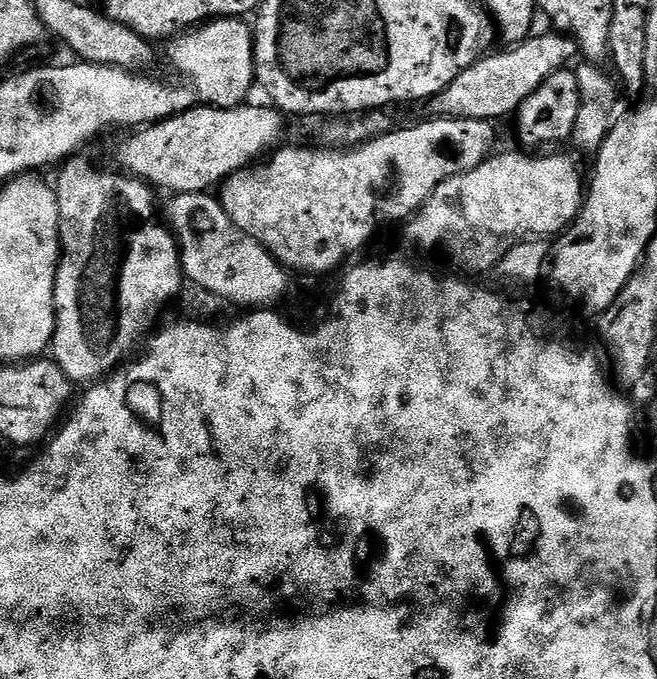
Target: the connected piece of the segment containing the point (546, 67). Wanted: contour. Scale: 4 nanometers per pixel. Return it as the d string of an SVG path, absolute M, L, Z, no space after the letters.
M549 33L550 34L544 36L539 36L539 34L533 35L521 44L505 49L504 51L506 52L500 54L491 53L481 57L464 70L450 86L444 88L439 95L429 100L428 107L430 107L431 110L429 113L436 118L490 120L496 122L499 121L498 118L502 118L508 114L510 116L518 112L521 103L524 102L550 74L561 71L567 65L565 63L578 54L576 42L573 38L563 33Z

